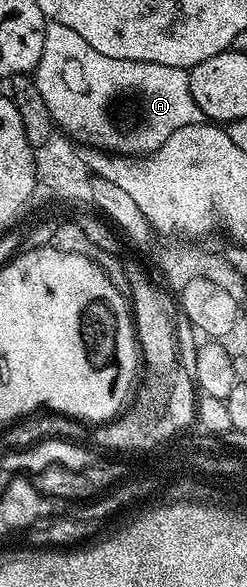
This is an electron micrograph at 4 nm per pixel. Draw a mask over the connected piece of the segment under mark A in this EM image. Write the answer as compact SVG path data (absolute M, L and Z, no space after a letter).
M53 24L45 28L42 59L34 70L38 91L49 109L55 128L81 146L102 149L121 157L147 157L162 147L174 131L199 125L205 120L204 112L198 103L194 103L188 74L189 70L166 67L162 63L110 59L102 55L102 51L94 51L94 47L90 47L82 35L70 31L70 27Z

